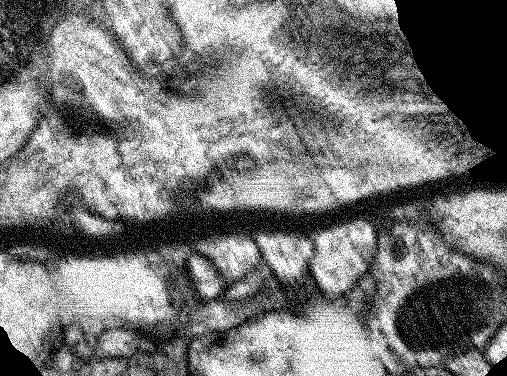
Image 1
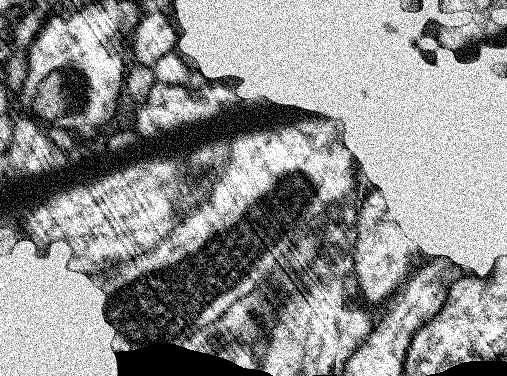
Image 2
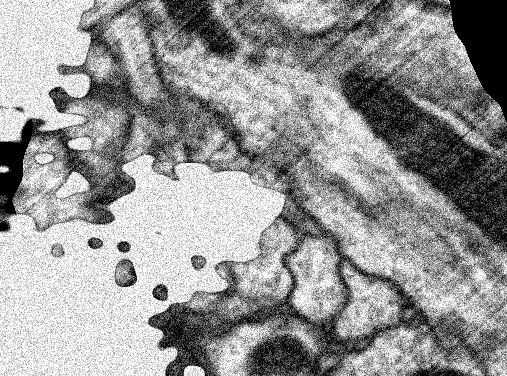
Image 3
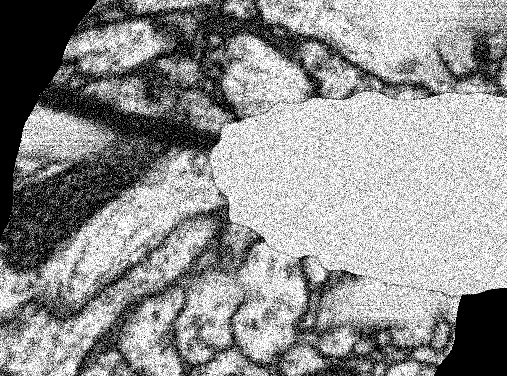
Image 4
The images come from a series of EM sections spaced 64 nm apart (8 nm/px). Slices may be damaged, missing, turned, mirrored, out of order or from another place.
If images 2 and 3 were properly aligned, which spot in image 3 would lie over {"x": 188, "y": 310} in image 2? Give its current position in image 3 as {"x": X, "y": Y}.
{"x": 490, "y": 167}

